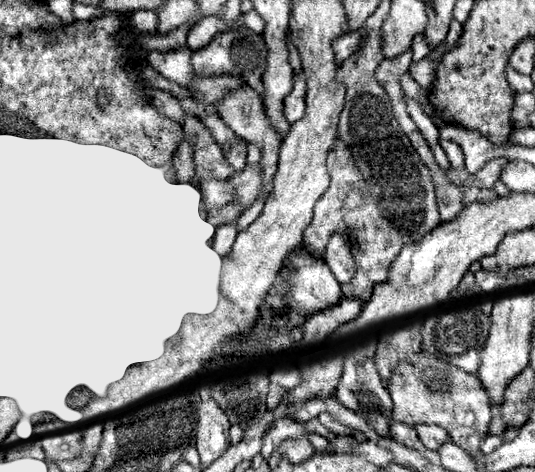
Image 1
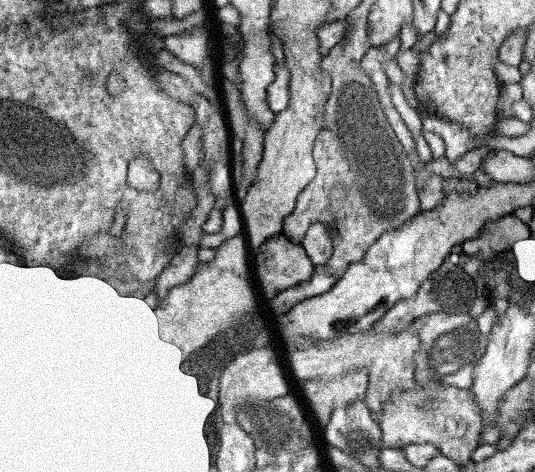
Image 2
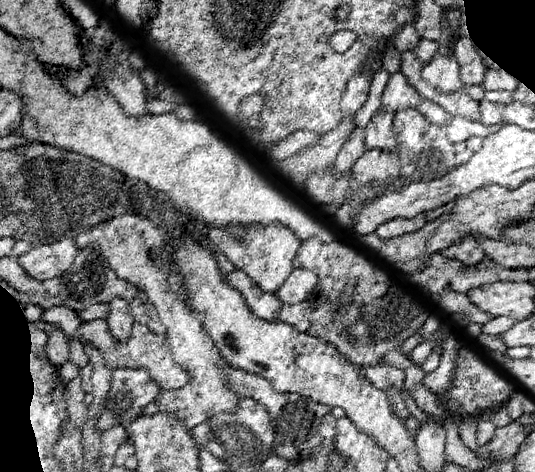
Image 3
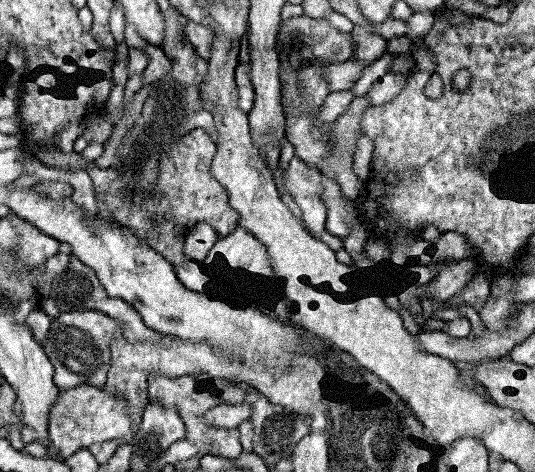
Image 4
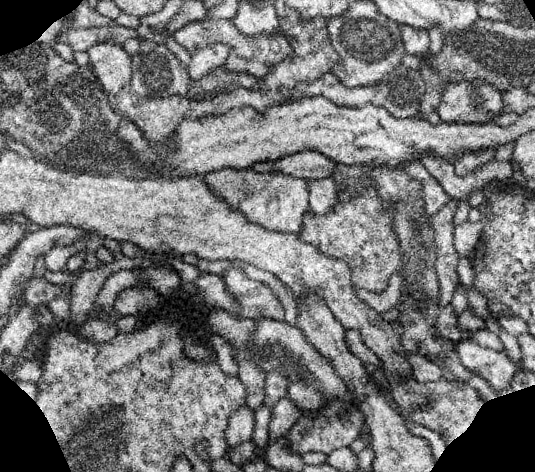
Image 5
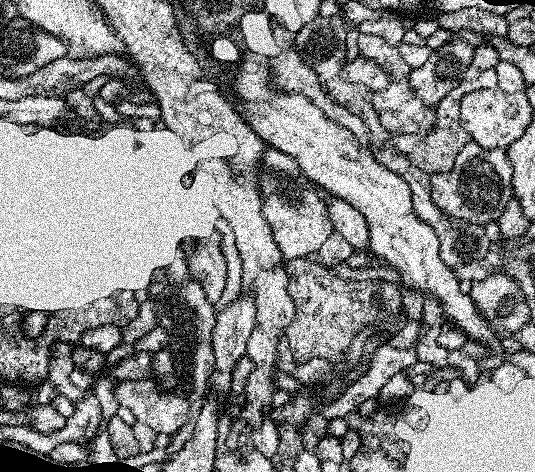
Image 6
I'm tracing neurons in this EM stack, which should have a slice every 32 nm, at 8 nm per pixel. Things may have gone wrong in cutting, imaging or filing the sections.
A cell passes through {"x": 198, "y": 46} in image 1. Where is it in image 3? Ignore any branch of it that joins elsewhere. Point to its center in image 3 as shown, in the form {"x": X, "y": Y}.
{"x": 434, "y": 114}

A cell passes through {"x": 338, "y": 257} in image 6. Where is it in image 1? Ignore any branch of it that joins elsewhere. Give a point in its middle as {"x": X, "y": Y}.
{"x": 338, "y": 254}

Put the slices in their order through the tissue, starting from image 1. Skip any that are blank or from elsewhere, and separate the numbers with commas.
1, 2, 3, 4, 5, 6

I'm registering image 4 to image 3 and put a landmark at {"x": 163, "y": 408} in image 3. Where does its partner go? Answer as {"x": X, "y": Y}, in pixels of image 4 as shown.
{"x": 133, "y": 402}

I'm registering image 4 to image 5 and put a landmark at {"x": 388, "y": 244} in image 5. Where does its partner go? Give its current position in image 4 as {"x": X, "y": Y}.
{"x": 167, "y": 166}

